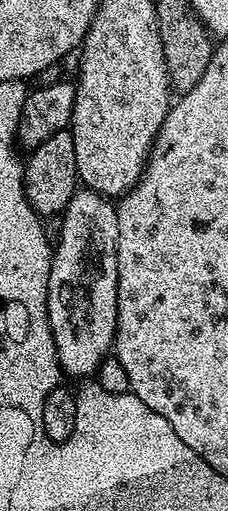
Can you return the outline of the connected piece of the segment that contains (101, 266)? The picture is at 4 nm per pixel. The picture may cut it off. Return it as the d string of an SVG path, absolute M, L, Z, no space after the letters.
M77 190L73 192L70 202L65 206L60 222L60 241L55 241L52 254L52 269L48 275L48 297L46 298L45 306L48 311L46 328L50 333L51 347L52 344L56 347L56 360L60 363L61 370L68 376L95 377L100 364L104 361L104 357L109 355L116 338L116 210L111 203L105 200L105 197L98 195L96 192Z

